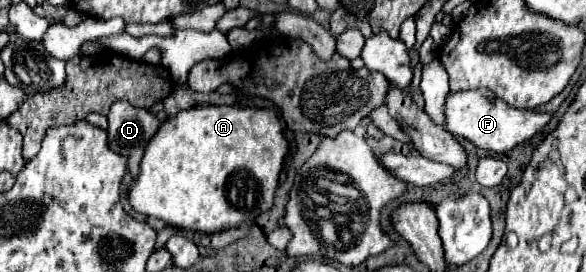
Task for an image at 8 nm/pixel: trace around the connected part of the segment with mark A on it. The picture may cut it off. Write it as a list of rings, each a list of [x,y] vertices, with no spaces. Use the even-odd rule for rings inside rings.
[[[234,105],[192,107],[164,121],[148,143],[140,177],[130,187],[130,205],[142,215],[162,219],[172,227],[194,233],[218,233],[242,223],[252,223],[260,213],[272,209],[286,155],[288,141],[274,111]]]

